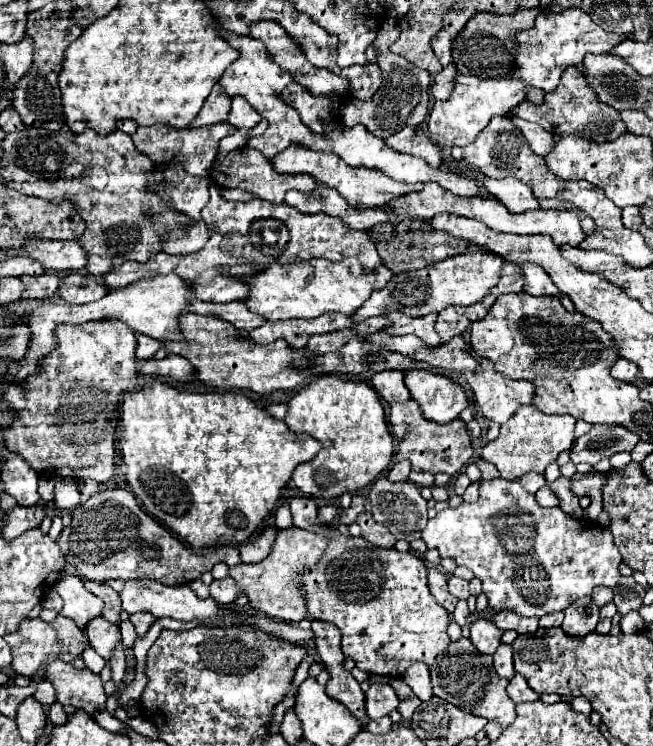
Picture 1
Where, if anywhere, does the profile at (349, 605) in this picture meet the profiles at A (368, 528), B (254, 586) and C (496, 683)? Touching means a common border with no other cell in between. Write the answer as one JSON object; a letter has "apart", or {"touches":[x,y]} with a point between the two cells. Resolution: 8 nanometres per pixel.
{"A":{"touches":[375,545]},"B":{"touches":[301,574]},"C":{"touches":[440,653]}}

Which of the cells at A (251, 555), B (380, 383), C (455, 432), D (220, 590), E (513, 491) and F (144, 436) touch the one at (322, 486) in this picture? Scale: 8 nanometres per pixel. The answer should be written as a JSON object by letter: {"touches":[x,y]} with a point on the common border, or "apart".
{"A":"apart","B":{"touches":[375,390]},"C":{"touches":[393,438]},"D":"apart","E":"apart","F":{"touches":[311,437]}}

